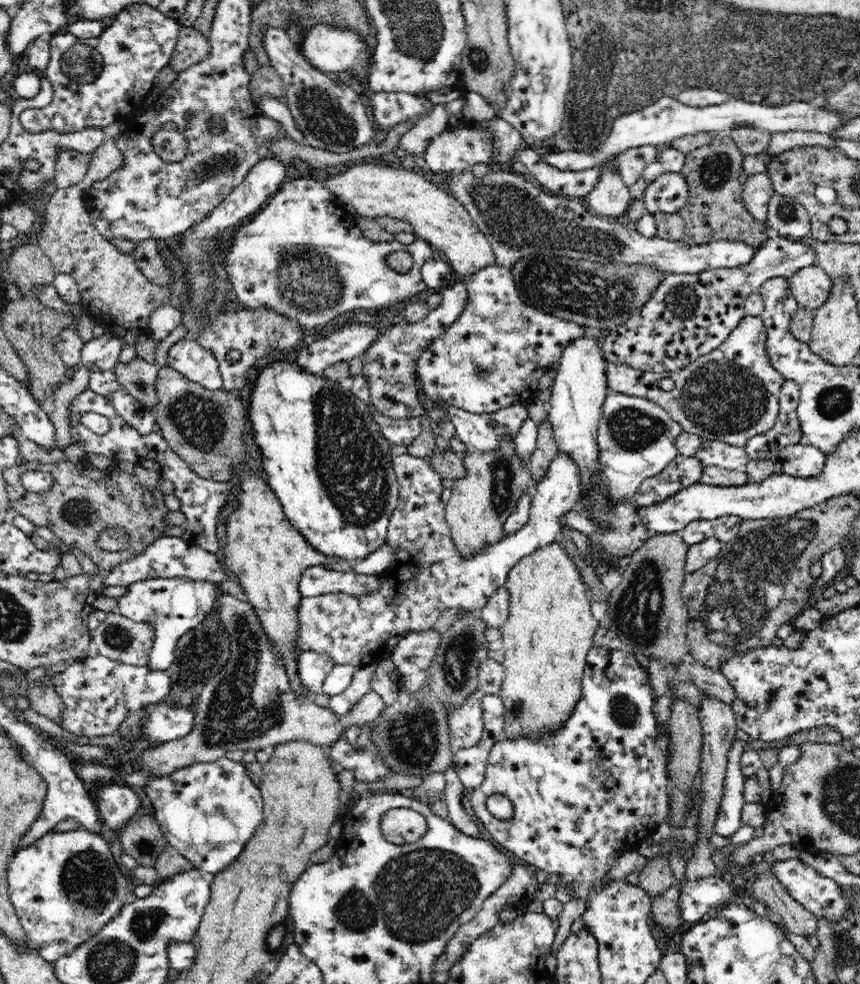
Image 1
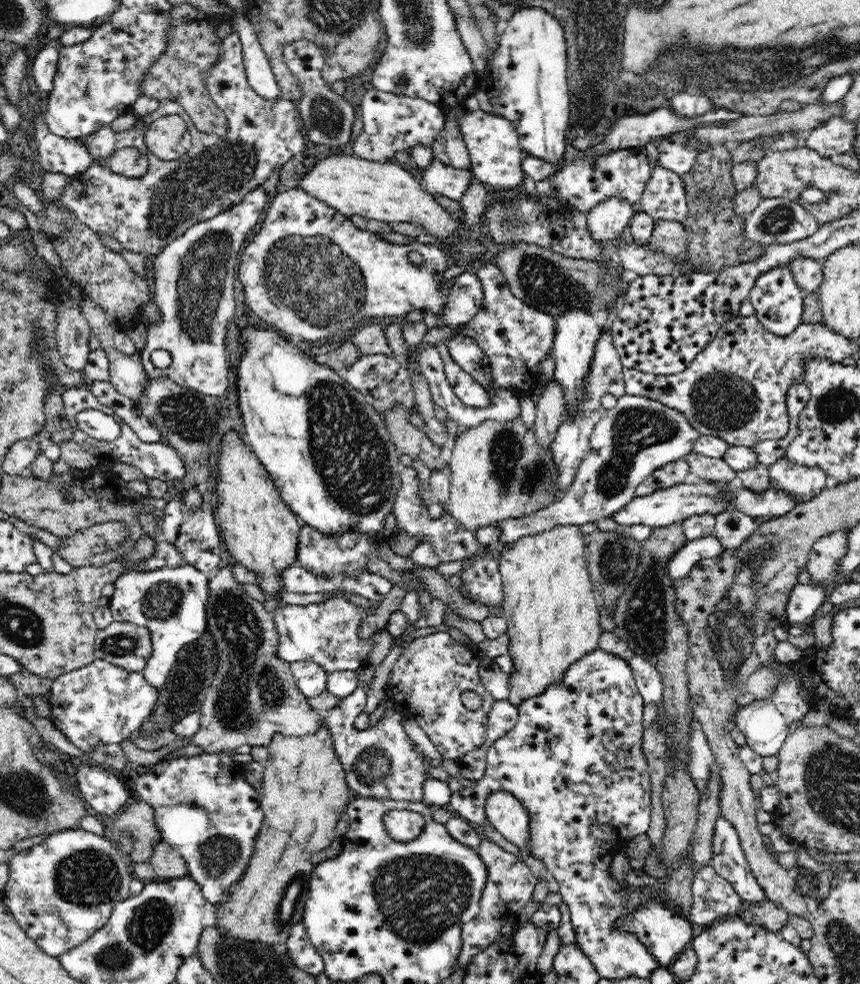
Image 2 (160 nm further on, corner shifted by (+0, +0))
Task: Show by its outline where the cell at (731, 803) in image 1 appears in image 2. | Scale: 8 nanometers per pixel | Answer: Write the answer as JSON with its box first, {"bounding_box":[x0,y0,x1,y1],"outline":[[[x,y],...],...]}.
{"bounding_box":[710,816,766,904],"outline":[[[722,816],[715,822],[710,864],[747,904],[766,901],[764,889],[746,860],[736,829]]]}

